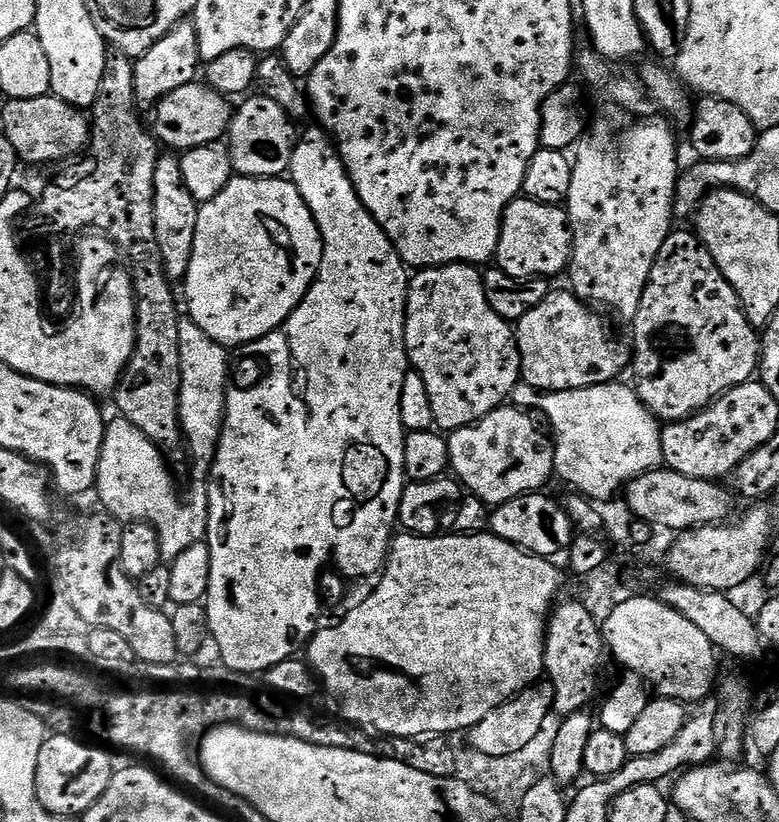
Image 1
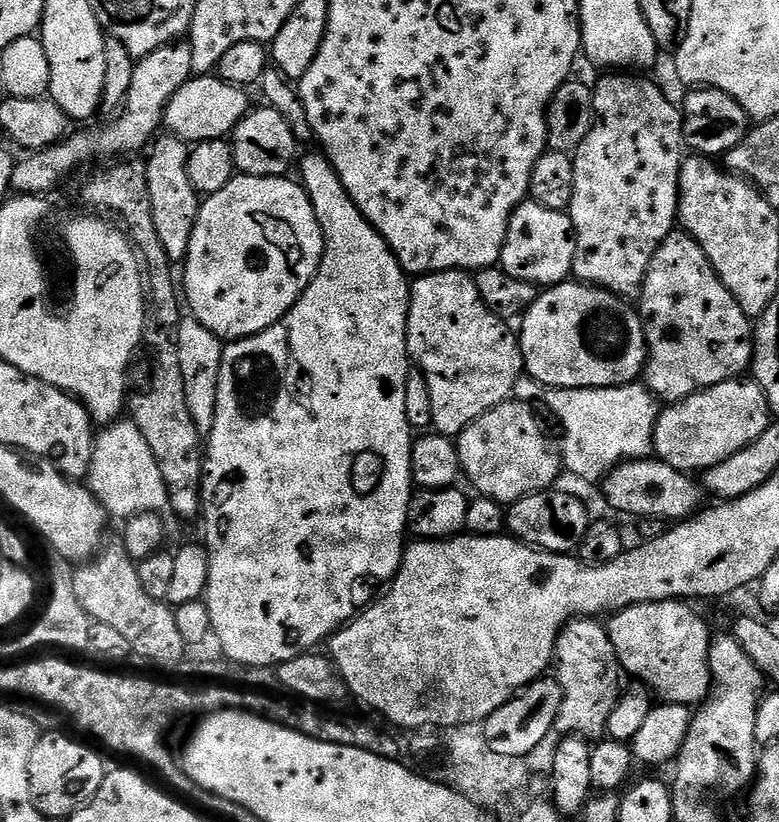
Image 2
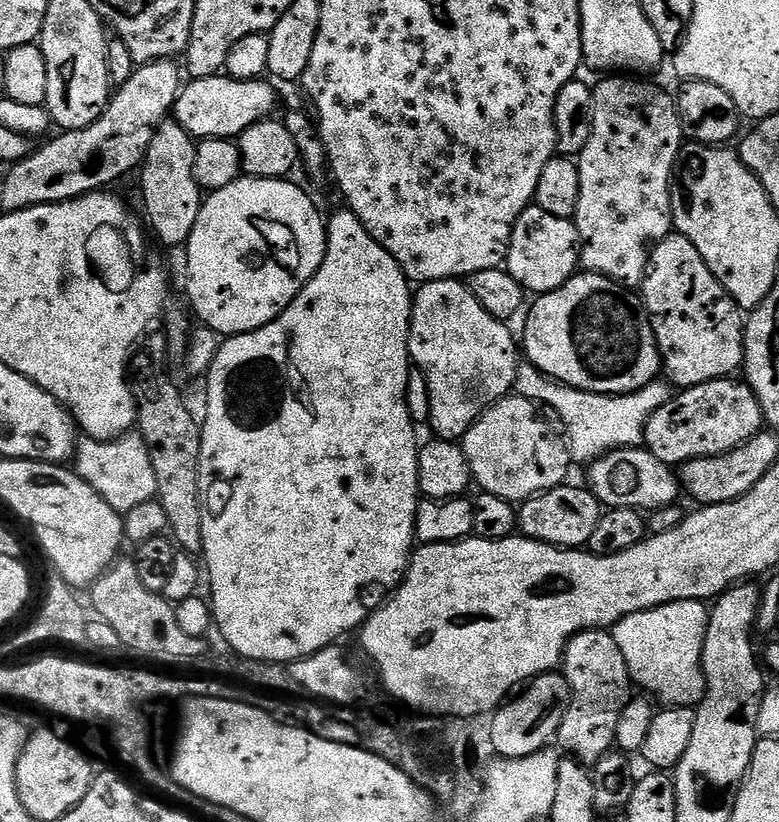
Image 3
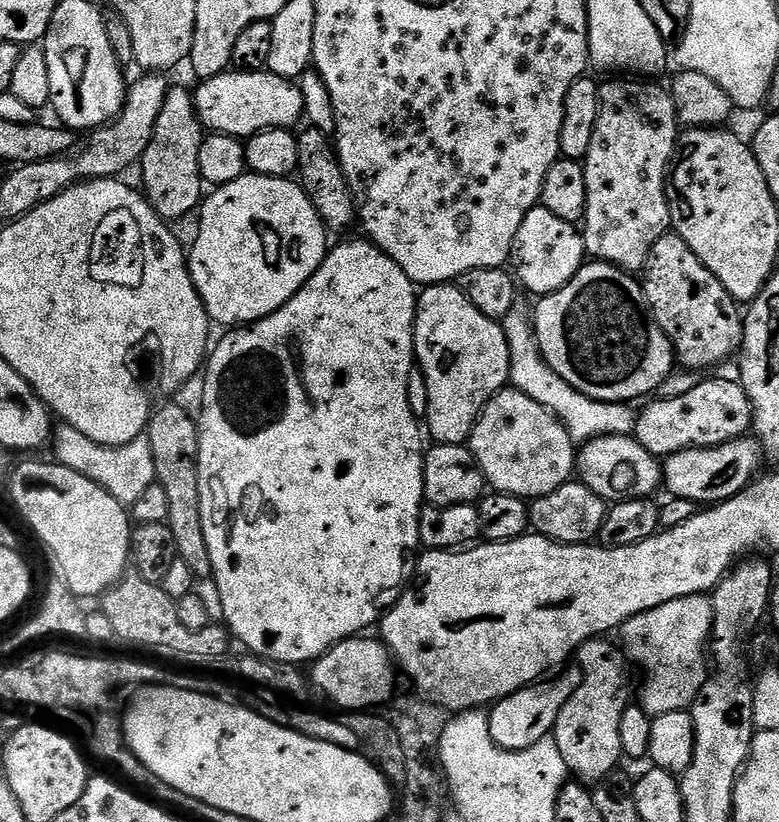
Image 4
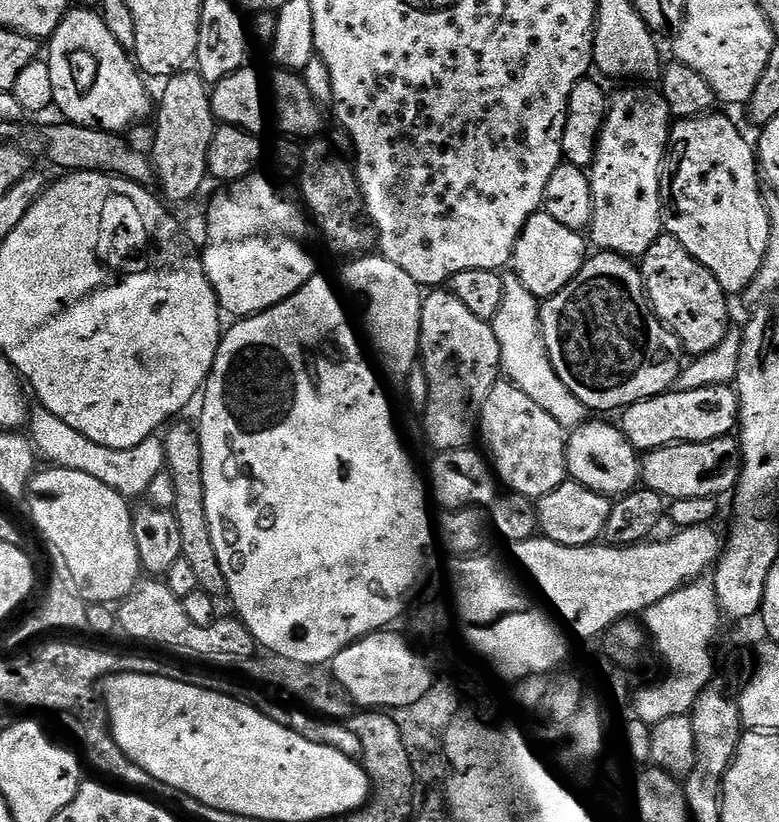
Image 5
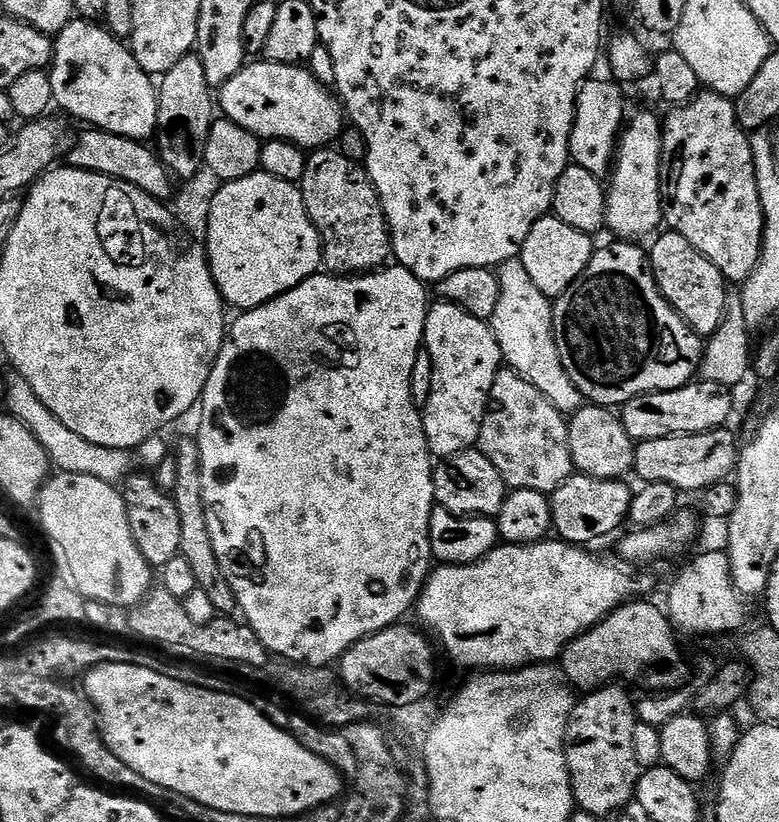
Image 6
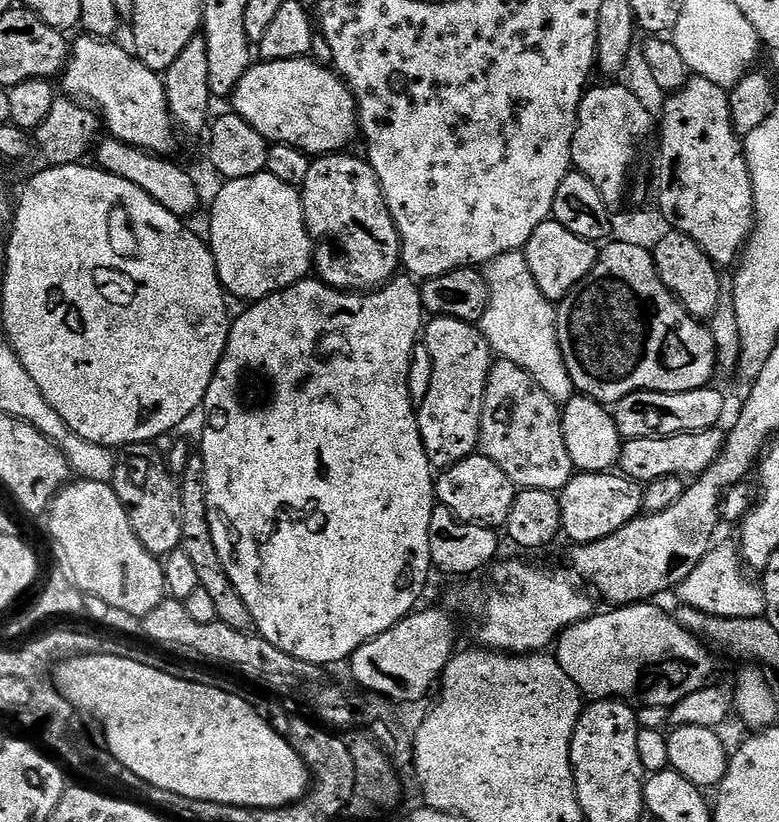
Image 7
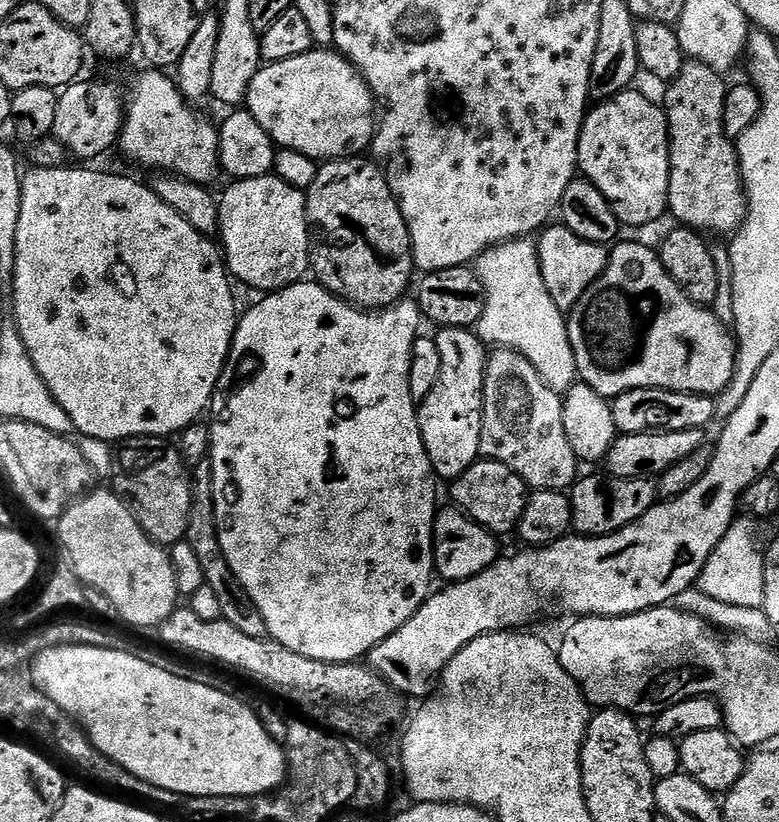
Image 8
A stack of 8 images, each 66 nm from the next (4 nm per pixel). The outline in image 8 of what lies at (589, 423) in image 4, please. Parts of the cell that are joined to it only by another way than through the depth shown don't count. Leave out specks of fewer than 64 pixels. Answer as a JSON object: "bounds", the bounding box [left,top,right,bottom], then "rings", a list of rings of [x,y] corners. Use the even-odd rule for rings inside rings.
{"bounds":[474,238,578,392],"rings":[[[521,238],[495,244],[476,257],[474,271],[484,291],[482,318],[474,326],[476,335],[485,345],[517,352],[538,370],[538,378],[550,390],[567,392],[578,380],[568,345],[568,321],[542,282],[535,243]]]}

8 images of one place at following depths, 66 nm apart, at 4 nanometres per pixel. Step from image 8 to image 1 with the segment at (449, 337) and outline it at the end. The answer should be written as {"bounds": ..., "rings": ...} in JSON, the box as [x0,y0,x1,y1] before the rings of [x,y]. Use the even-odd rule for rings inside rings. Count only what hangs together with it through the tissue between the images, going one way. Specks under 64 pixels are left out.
{"bounds":[406,264,521,434],"rings":[[[444,264],[441,268],[417,271],[408,282],[406,306],[406,350],[409,365],[426,382],[430,407],[434,410],[434,425],[441,433],[451,434],[470,426],[486,414],[501,407],[511,397],[516,384],[521,383],[520,351],[516,345],[513,325],[494,314],[486,302],[484,277],[479,267],[470,264]]]}

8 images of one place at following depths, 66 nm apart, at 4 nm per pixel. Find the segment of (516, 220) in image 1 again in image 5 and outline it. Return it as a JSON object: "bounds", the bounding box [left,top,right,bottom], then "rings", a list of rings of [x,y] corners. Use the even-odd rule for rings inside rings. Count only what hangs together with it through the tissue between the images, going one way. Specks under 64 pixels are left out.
{"bounds":[511,212,586,298],"rings":[[[536,212],[530,222],[526,222],[516,243],[511,263],[514,275],[526,286],[526,290],[530,290],[530,294],[538,298],[550,298],[558,294],[574,279],[578,270],[582,270],[586,259],[583,239],[585,237],[581,233],[570,230],[570,226],[562,226],[562,222],[550,218],[548,212]]]}

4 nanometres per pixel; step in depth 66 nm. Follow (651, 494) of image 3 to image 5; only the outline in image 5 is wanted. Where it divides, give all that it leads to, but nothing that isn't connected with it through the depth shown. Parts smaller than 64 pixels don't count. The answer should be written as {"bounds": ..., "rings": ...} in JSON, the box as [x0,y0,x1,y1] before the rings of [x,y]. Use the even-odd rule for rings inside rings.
{"bounds":[568,418,642,498],"rings":[[[592,418],[579,428],[571,429],[568,436],[568,474],[575,483],[590,490],[609,498],[621,498],[641,483],[642,460],[623,431],[604,420],[607,419]]]}

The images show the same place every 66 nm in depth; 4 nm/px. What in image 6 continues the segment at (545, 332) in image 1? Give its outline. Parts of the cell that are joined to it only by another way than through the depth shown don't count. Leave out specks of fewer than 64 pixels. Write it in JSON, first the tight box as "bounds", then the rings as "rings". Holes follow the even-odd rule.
{"bounds":[552,242,705,406],"rings":[[[612,242],[593,251],[586,270],[552,306],[552,329],[558,358],[585,401],[596,406],[623,406],[645,392],[673,392],[697,379],[705,341],[666,302],[652,273],[650,256],[636,242]]]}

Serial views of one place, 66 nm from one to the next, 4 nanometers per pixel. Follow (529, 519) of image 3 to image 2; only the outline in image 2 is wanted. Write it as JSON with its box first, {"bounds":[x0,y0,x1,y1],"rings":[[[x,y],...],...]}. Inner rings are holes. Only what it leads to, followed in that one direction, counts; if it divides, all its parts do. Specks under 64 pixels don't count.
{"bounds":[507,491,590,553],"rings":[[[556,491],[535,492],[507,505],[507,535],[519,540],[522,544],[541,548],[544,552],[575,553],[590,525],[588,508],[578,497],[571,496],[568,492]]]}

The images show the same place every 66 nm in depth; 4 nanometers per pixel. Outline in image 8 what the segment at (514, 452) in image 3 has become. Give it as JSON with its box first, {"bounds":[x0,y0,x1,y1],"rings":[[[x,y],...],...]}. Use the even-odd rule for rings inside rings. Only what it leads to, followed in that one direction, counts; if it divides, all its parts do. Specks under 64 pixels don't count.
{"bounds":[481,348,578,489],"rings":[[[508,348],[489,351],[484,367],[481,457],[510,466],[529,489],[571,489],[578,479],[578,461],[562,426],[563,405],[561,393],[550,390],[526,358]]]}

